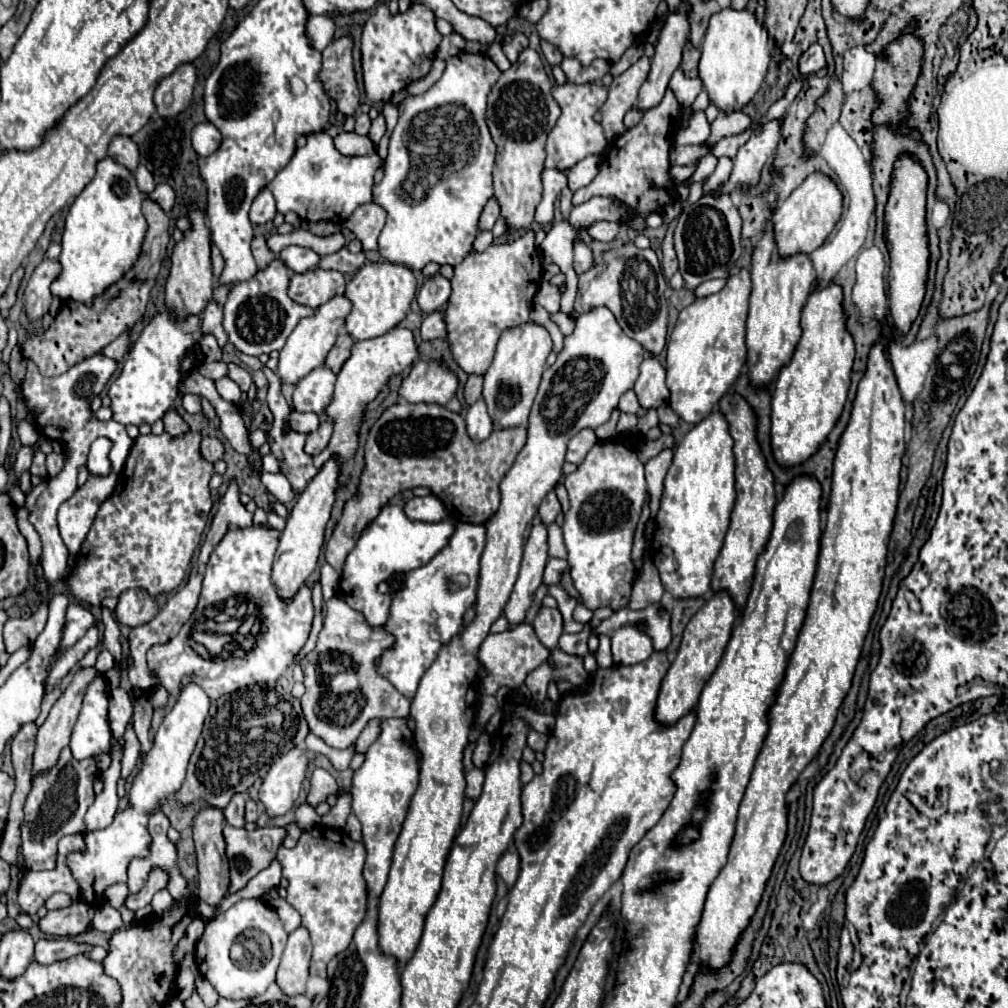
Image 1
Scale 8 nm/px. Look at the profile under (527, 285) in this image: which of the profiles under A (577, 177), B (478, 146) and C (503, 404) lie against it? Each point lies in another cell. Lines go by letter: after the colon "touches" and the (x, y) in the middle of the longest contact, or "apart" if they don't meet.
A: apart
B: touches (463, 259)
C: touches (497, 343)

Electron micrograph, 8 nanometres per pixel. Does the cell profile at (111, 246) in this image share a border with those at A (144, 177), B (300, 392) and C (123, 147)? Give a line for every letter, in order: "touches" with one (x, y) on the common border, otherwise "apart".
A: touches (137, 185)
B: apart
C: touches (119, 163)

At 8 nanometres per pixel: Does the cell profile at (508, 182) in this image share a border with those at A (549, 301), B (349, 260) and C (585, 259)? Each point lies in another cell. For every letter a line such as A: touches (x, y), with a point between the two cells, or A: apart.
A: apart
B: apart
C: apart

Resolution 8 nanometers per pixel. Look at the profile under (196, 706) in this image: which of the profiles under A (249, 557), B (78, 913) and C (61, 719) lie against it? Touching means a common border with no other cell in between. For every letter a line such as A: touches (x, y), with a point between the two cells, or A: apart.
A: touches (200, 685)
B: touches (89, 903)
C: apart

